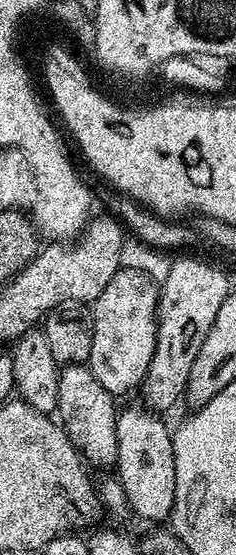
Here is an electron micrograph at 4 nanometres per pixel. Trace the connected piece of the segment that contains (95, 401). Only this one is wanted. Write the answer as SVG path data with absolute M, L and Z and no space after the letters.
M77 363L64 366L58 371L59 400L56 415L60 425L82 457L92 466L114 467L117 463L117 415L114 395L107 392L103 384L99 384L88 365Z

